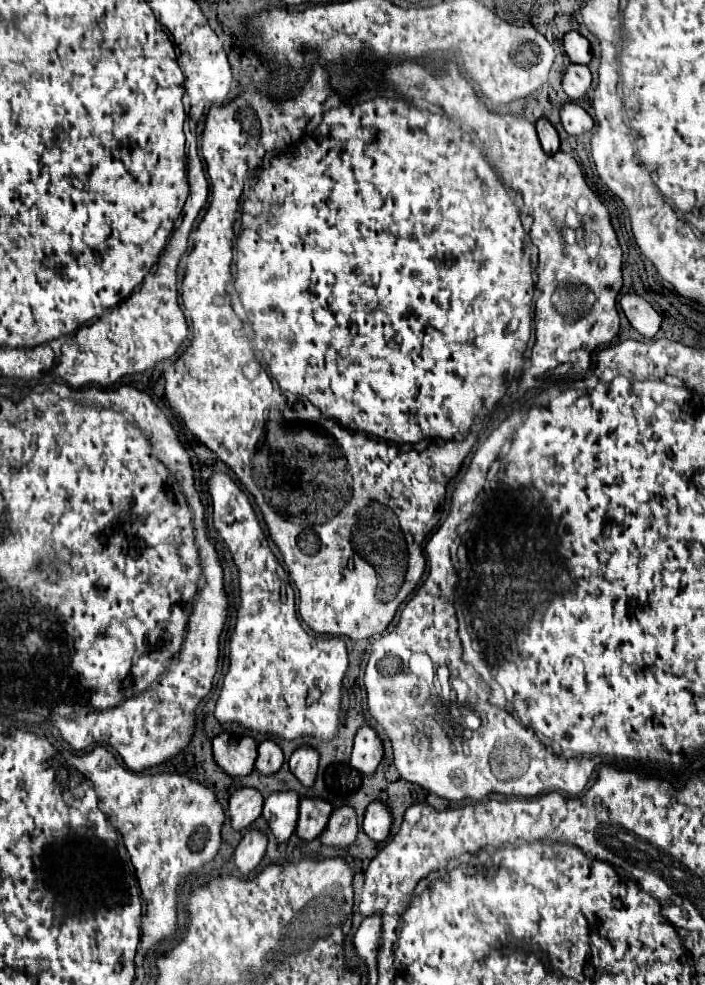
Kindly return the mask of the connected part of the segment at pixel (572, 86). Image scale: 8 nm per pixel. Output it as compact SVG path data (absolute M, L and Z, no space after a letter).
M570 63L566 67L564 77L562 77L562 87L570 99L582 97L586 93L586 89L590 87L590 83L592 83L592 75L590 75L590 69L586 65Z

